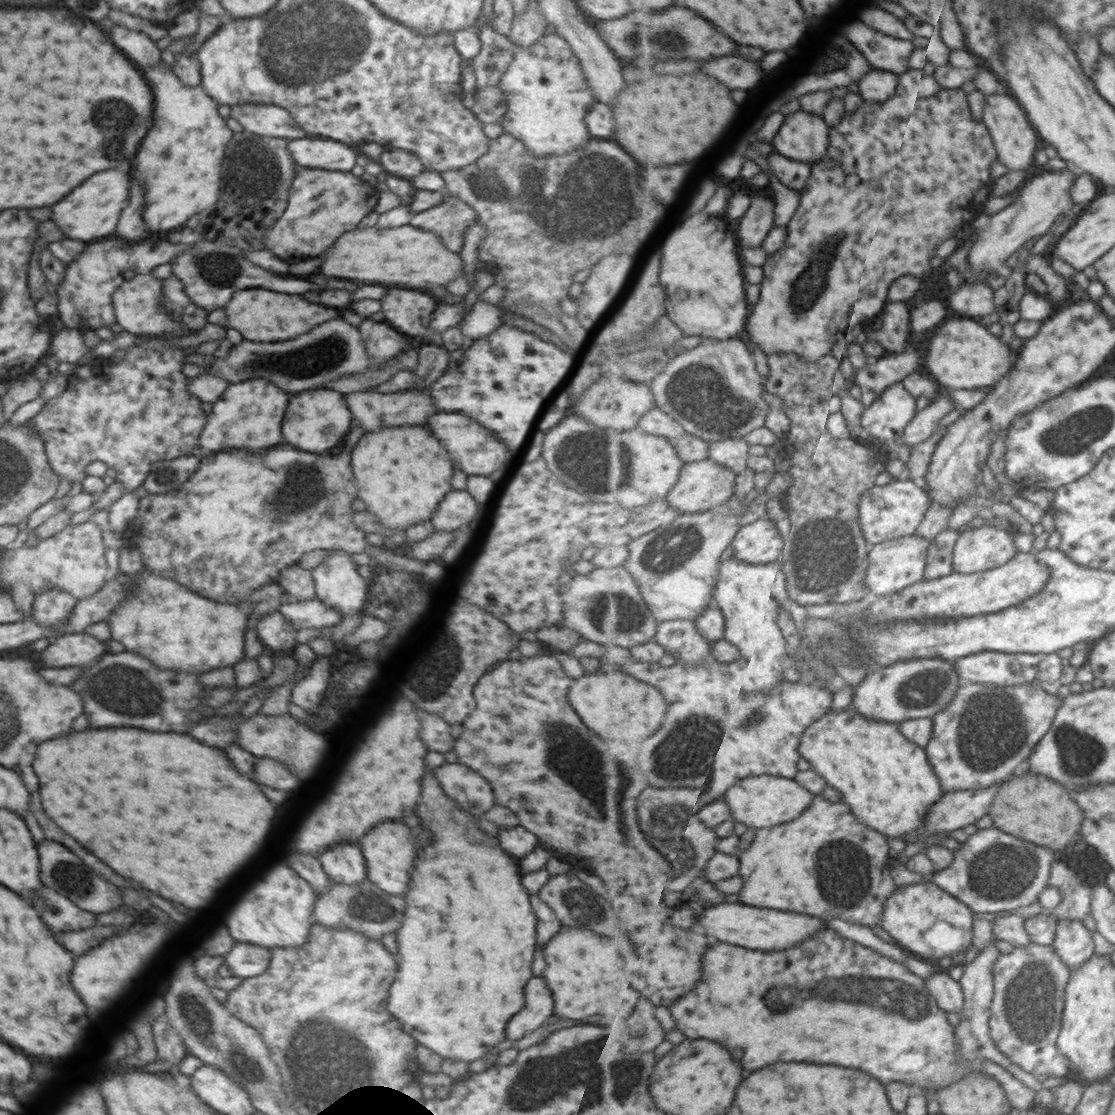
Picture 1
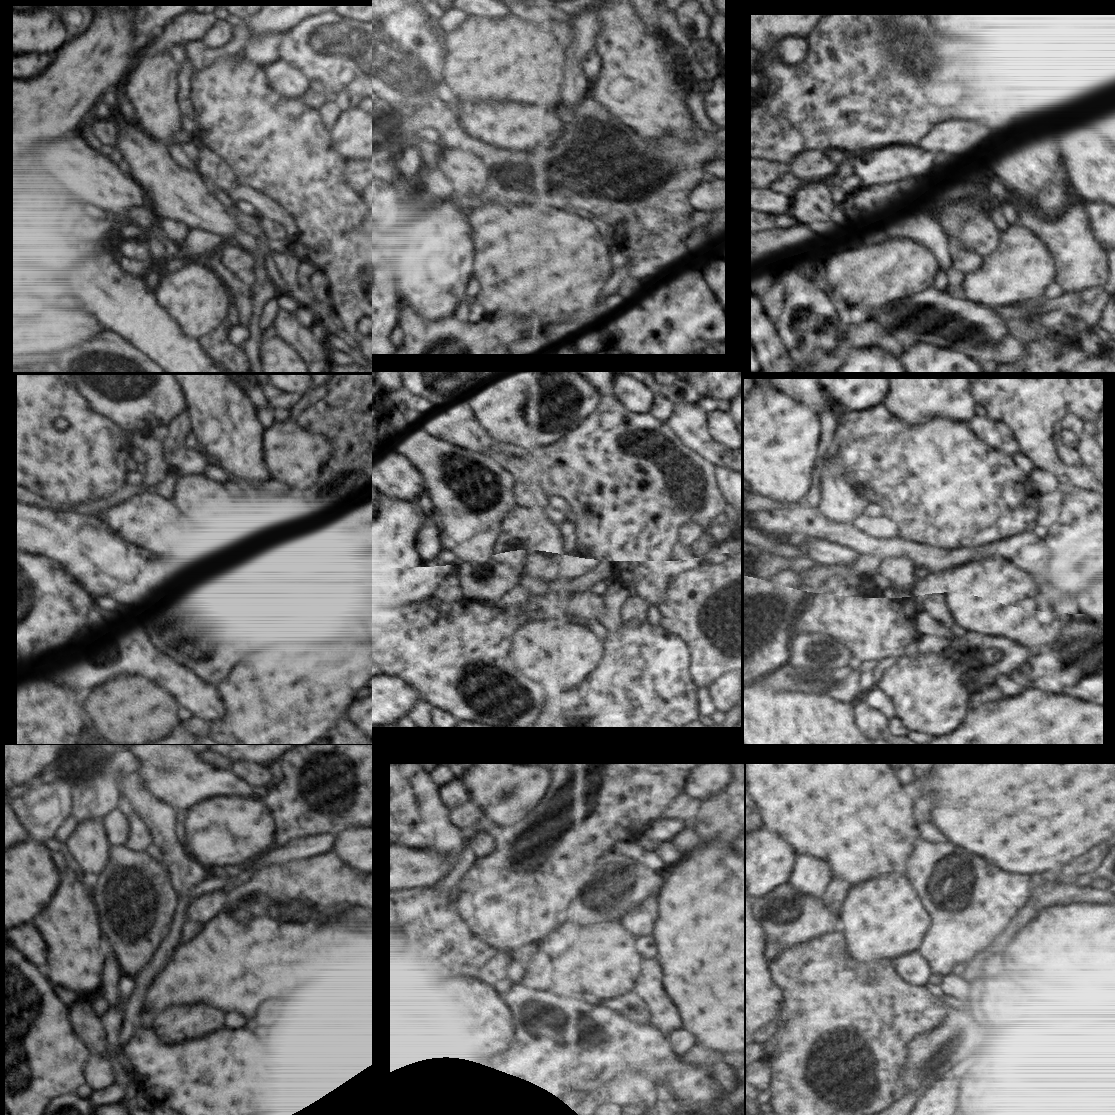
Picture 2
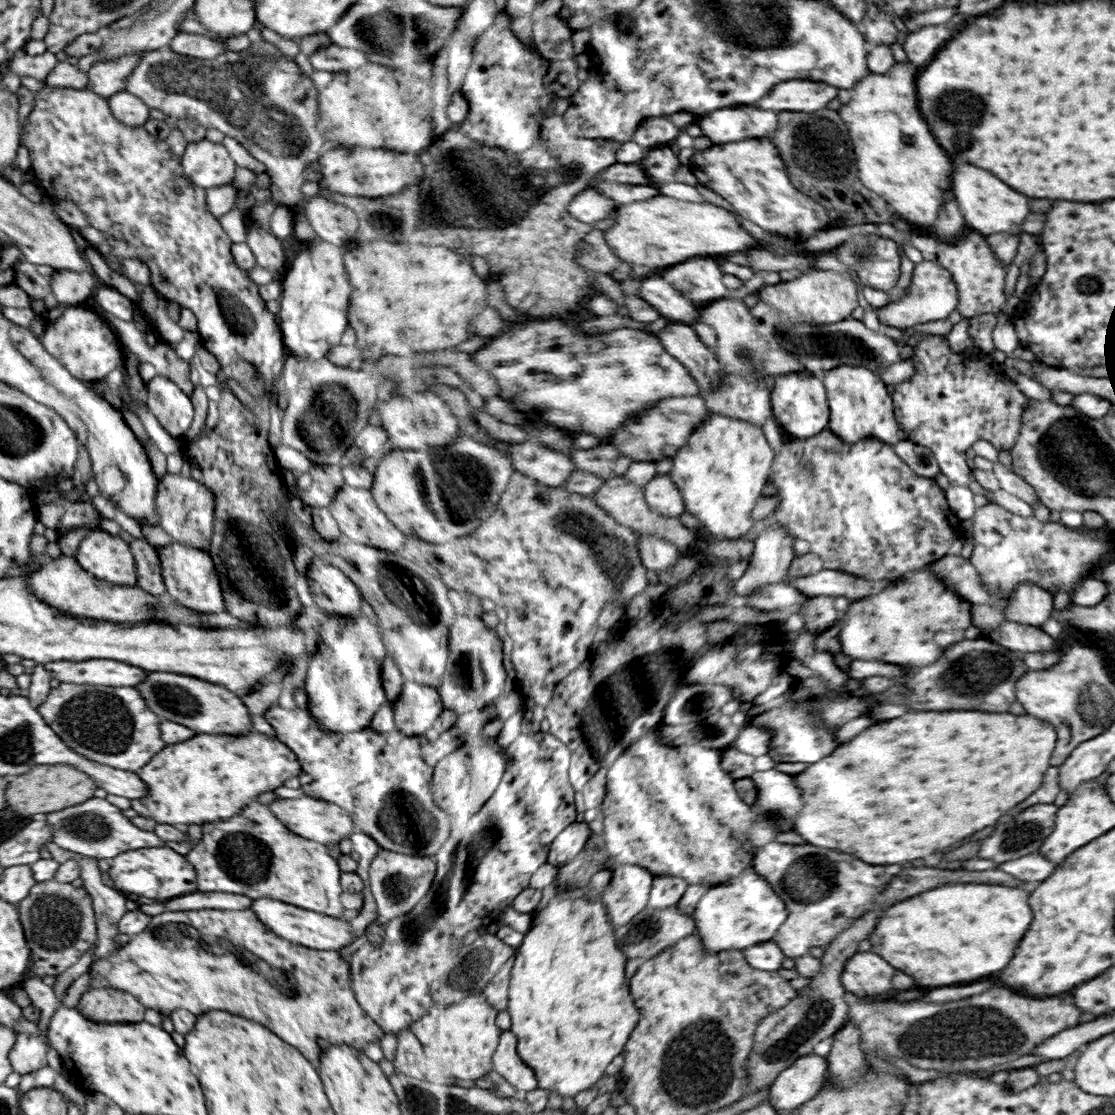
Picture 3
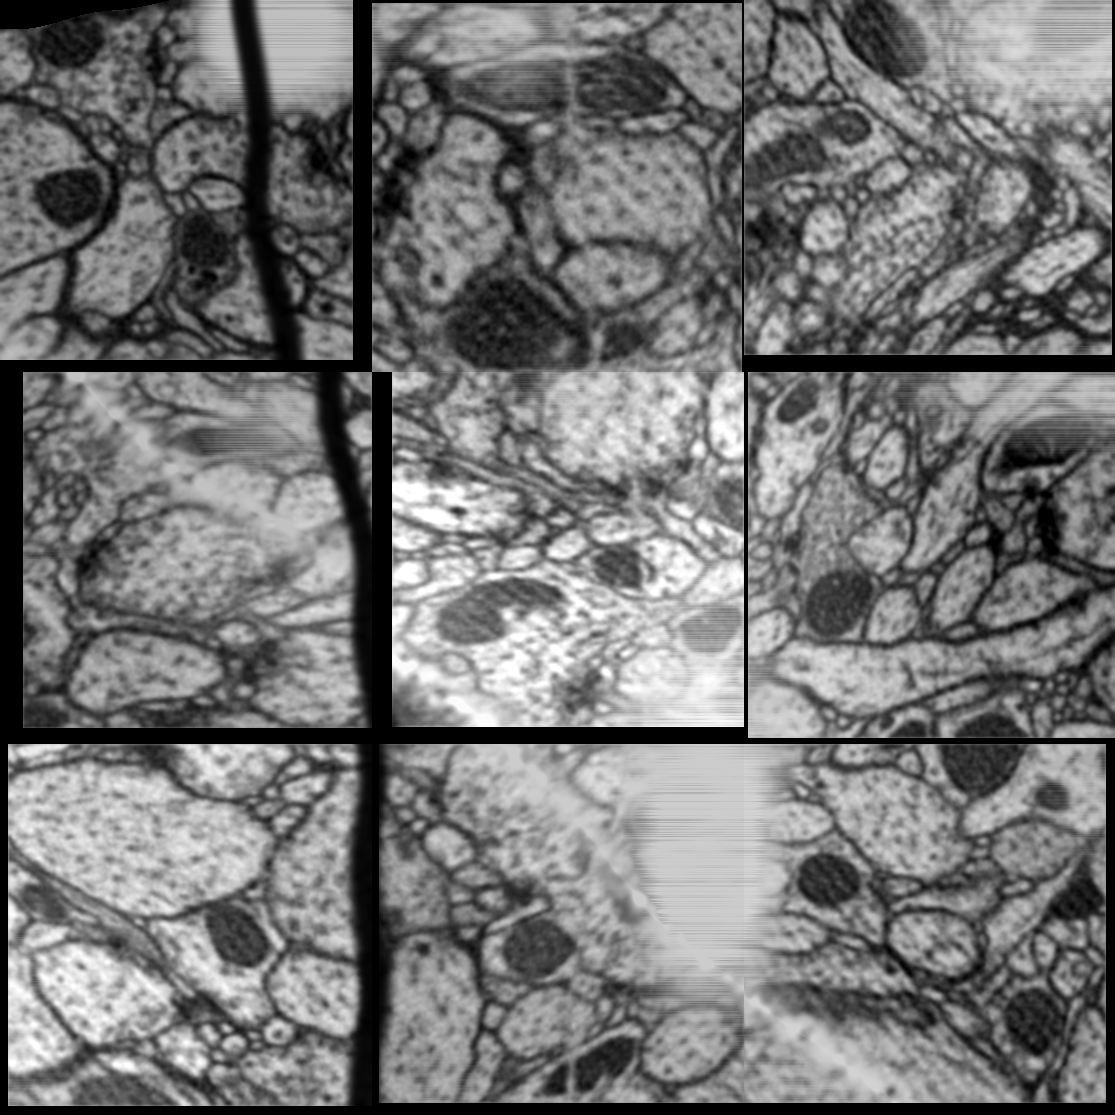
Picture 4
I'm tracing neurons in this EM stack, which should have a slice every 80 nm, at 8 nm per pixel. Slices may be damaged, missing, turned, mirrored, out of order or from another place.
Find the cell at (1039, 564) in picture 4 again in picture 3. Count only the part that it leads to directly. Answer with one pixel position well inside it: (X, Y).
(62, 584)

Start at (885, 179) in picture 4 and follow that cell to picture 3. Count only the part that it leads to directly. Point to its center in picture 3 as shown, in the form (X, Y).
(131, 111)

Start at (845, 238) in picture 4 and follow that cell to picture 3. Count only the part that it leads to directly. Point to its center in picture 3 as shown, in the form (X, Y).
(207, 163)

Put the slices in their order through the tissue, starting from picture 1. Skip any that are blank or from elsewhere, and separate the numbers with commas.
1, 3, 2, 4

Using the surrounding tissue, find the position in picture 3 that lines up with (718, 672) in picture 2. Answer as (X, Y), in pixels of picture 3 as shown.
(593, 772)

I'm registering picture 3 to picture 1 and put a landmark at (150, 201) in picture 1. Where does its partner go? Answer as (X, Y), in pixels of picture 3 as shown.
(925, 188)

